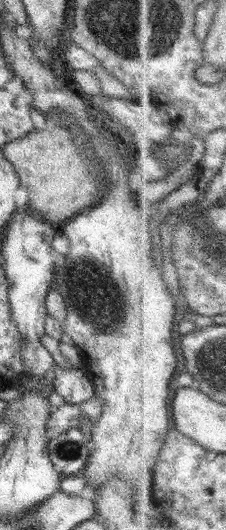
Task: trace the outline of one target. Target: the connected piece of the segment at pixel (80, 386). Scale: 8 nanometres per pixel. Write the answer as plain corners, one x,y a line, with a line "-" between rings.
55,364
52,370
55,375
54,391
63,397
66,403
78,405
95,395
93,383
82,369
66,370

